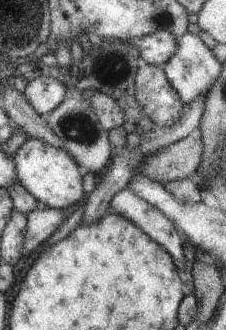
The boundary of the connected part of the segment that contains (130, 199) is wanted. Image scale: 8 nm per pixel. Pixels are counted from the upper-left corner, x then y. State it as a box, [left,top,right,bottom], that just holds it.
[110,187,185,263]

